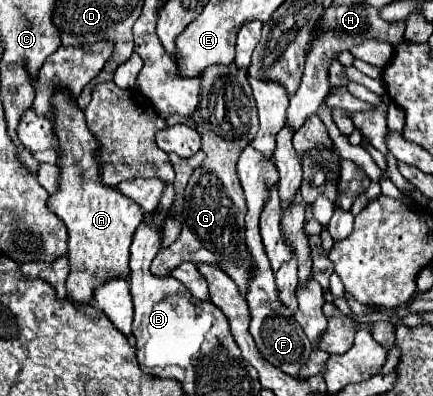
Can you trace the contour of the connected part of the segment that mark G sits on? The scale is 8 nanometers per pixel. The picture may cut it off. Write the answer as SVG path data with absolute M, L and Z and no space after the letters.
M234 62L232 66L210 66L200 74L200 86L214 86L214 96L202 90L200 115L193 113L195 129L202 136L202 150L206 160L192 172L184 192L184 212L182 212L182 234L168 248L162 248L154 262L154 276L168 276L178 264L222 264L222 270L238 284L242 296L246 296L246 284L252 276L252 258L244 244L244 214L246 202L240 190L240 180L236 174L236 162L244 144L248 144L258 130L256 104L252 102L252 90L248 84L246 70L240 70Z

